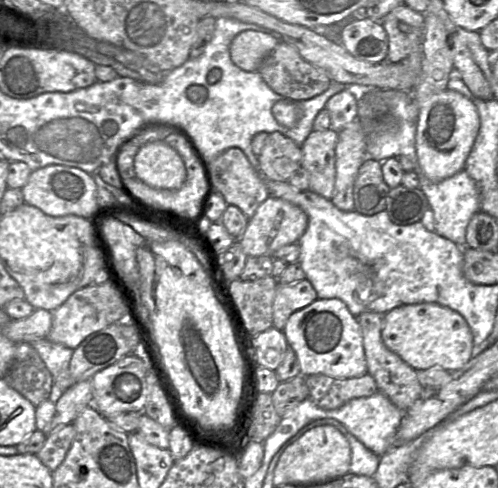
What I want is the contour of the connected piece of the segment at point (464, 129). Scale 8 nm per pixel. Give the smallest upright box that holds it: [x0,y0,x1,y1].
[416,89,480,182]

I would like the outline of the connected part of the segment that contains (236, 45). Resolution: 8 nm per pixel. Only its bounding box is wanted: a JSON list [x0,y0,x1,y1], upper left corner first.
[230,30,279,72]

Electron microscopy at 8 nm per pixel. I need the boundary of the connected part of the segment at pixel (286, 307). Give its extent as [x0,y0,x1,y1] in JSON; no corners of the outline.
[273,279,318,331]

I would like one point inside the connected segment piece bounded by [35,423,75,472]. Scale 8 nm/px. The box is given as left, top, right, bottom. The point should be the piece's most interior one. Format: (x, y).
(53, 452)

